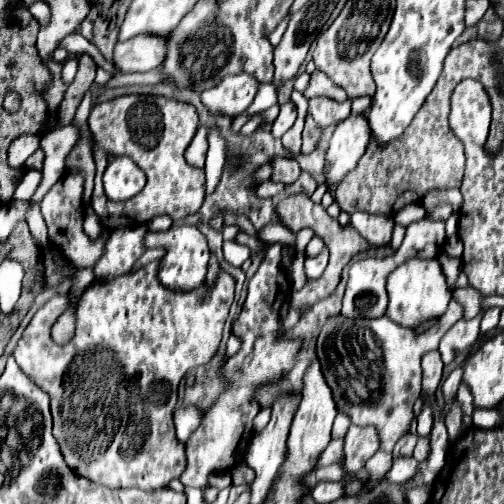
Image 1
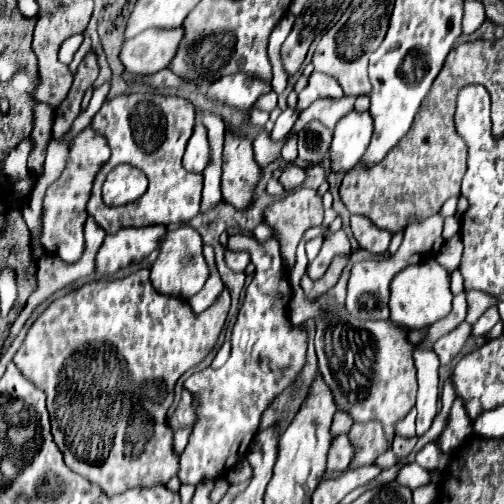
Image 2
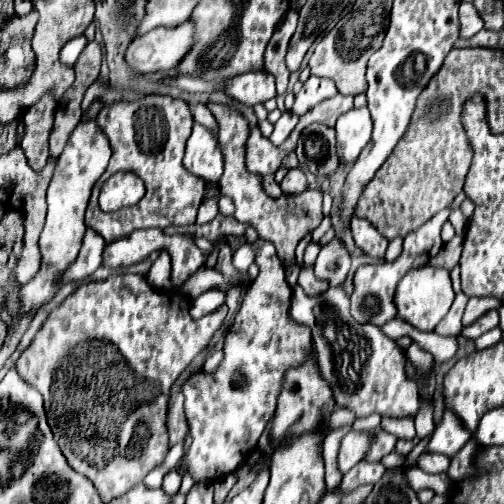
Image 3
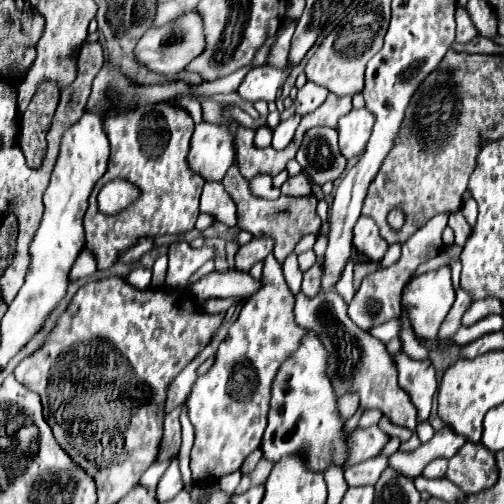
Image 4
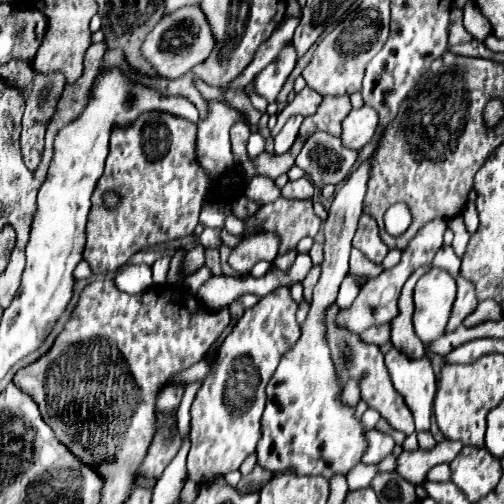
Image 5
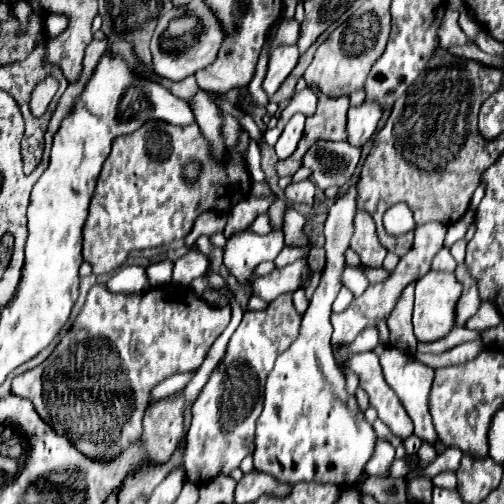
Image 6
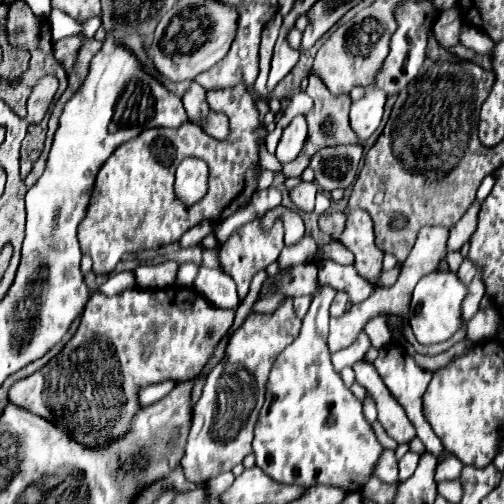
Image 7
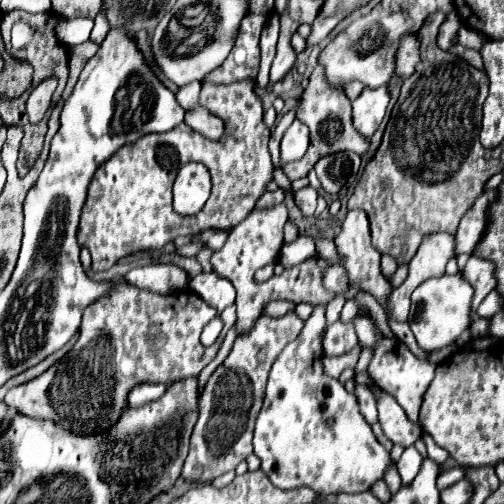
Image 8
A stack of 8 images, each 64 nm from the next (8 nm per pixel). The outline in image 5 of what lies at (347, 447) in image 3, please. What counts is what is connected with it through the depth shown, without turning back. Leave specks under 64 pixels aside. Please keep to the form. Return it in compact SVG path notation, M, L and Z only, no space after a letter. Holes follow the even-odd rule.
M372 428L372 430L366 430L366 434L364 434L364 438L366 438L366 452L362 454L362 460L366 462L366 464L376 464L376 462L380 462L384 456L388 456L390 452L392 452L392 448L394 448L394 440L392 440L392 436L388 436L388 434L382 434L382 432L378 432L376 428Z

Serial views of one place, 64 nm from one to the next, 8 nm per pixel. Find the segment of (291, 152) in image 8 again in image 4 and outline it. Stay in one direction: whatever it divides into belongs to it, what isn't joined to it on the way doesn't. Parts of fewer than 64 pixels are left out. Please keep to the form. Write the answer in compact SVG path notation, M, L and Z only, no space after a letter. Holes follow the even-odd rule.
M292 116L288 120L282 120L276 128L274 128L274 134L272 134L272 148L276 150L282 150L286 148L286 144L290 144L292 136L294 136L294 130L300 122L300 116Z

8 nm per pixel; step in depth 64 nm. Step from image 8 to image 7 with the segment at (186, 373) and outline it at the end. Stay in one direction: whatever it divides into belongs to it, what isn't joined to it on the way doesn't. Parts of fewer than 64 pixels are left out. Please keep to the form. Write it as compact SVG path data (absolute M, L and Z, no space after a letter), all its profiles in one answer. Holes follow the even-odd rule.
M172 286L172 288L166 288L166 290L140 290L140 288L132 288L132 290L124 290L122 294L118 296L106 296L103 293L96 291L90 300L86 302L86 308L82 312L82 318L80 318L80 326L78 330L74 332L74 336L64 344L62 352L58 356L54 356L46 366L42 366L38 372L34 372L32 376L28 378L22 378L18 382L12 384L10 392L8 392L8 398L10 402L14 404L20 404L22 408L28 408L30 412L42 416L44 420L52 422L56 428L60 428L62 432L66 432L74 442L86 446L86 448L96 448L96 444L100 446L110 446L112 442L120 440L122 436L126 436L130 432L130 424L136 416L136 412L140 410L140 404L138 404L138 392L140 388L146 388L150 384L158 384L158 382L164 382L164 380L192 380L200 370L202 366L208 362L208 358L212 356L212 350L214 346L218 344L218 340L226 334L226 330L232 326L234 322L234 312L232 310L224 310L224 308L216 308L212 306L204 296L196 294L192 288L180 288L180 286Z

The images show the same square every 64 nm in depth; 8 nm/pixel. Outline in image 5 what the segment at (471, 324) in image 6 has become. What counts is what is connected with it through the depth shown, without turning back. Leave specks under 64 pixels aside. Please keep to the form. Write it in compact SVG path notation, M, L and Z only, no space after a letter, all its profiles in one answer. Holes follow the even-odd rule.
M494 300L480 302L476 306L476 310L464 318L464 326L470 328L470 326L476 326L476 324L486 322L486 320L502 320L502 308Z

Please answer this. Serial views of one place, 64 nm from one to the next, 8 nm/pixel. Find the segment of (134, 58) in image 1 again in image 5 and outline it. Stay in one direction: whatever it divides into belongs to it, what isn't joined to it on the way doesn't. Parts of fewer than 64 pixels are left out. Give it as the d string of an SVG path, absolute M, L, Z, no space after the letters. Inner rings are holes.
M200 6L180 8L172 16L164 16L142 44L142 56L164 78L178 78L186 74L192 66L200 64L200 60L206 60L208 52L212 52L212 34Z

